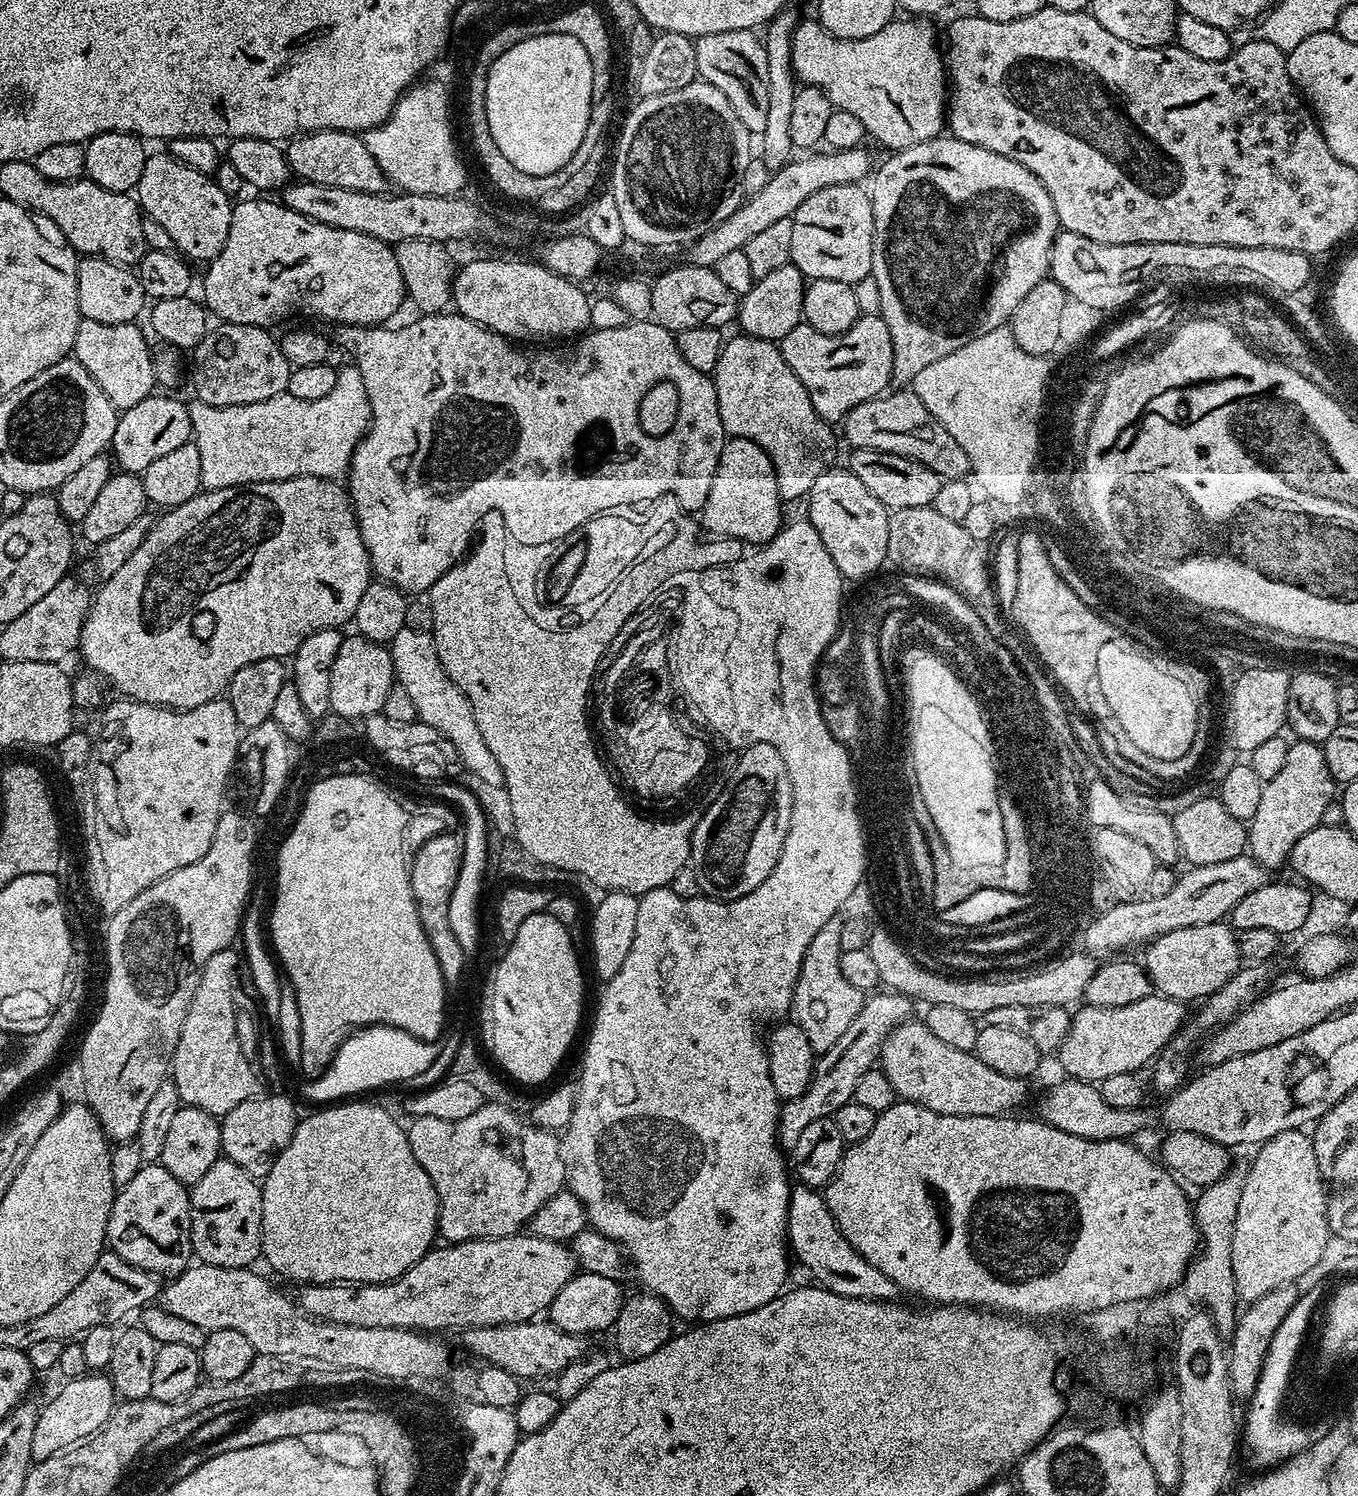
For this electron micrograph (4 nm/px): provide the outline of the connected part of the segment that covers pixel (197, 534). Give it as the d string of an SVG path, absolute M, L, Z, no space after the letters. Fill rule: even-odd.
M299 476L289 480L243 484L241 488L210 488L190 498L190 502L182 502L182 506L167 509L161 515L164 517L153 523L142 546L126 558L125 564L110 579L99 585L100 589L95 589L82 626L79 655L84 655L85 662L93 668L89 669L97 677L108 679L120 691L117 693L121 697L141 700L143 704L160 704L164 708L193 708L217 699L242 666L250 666L250 662L258 662L262 658L291 657L298 646L310 638L310 634L327 628L340 628L347 620L349 623L355 617L362 593L373 581L374 573L356 521L356 511L347 491L338 485L336 480Z

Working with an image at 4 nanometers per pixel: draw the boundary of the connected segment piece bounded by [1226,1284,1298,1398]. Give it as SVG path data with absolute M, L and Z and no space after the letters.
M1296 1284L1278 1286L1278 1290L1270 1290L1270 1294L1262 1294L1262 1298L1251 1301L1248 1308L1239 1313L1236 1318L1236 1328L1230 1334L1230 1343L1226 1348L1228 1358L1228 1384L1232 1387L1233 1397L1249 1398L1254 1394L1258 1384L1260 1371L1262 1370L1263 1358L1270 1347L1270 1340L1274 1332L1280 1326L1282 1320L1294 1306L1298 1297Z

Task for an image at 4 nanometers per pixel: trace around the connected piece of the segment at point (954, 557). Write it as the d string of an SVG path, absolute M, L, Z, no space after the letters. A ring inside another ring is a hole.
M910 506L909 508L895 509L888 518L887 563L893 564L896 570L901 573L911 573L929 577L935 581L943 581L973 608L975 614L978 614L978 617L985 623L986 629L990 630L990 634L999 638L1004 636L1004 624L1000 621L1002 619L1000 605L990 590L988 556L980 549L980 542L970 538L970 534L966 534L963 523L950 522L950 518L938 514L938 510L931 506L927 508Z

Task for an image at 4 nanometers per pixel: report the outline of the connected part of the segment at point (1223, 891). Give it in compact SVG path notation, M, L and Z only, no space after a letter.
M1250 854L1243 856L1235 856L1234 858L1226 858L1226 862L1214 862L1213 864L1197 864L1187 869L1189 872L1181 871L1176 877L1174 887L1171 888L1166 894L1158 894L1157 896L1145 895L1143 898L1132 899L1126 901L1123 904L1116 904L1111 908L1111 911L1102 913L1099 919L1088 922L1087 927L1083 929L1082 935L1084 934L1084 944L1089 953L1101 954L1100 952L1112 952L1108 954L1116 954L1119 948L1126 948L1130 944L1136 944L1142 940L1143 942L1151 942L1156 939L1157 936L1162 934L1170 934L1170 930L1182 930L1186 926L1206 926L1207 924L1219 924L1234 910L1234 906L1238 906L1238 902L1242 902L1242 898L1246 898L1246 894L1250 894L1250 890L1258 890L1262 886L1266 886L1270 882L1269 869L1262 867L1258 861L1256 861Z

